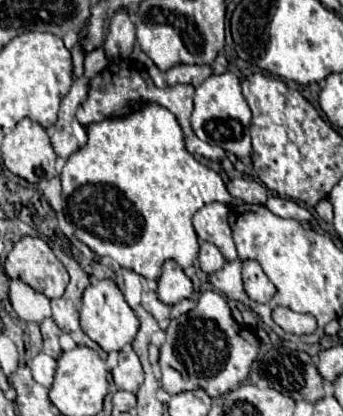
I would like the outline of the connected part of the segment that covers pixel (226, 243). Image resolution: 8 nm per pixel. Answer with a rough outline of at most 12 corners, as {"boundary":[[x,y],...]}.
{"boundary":[[212,202],[194,214],[200,240],[236,260],[228,206]]}

